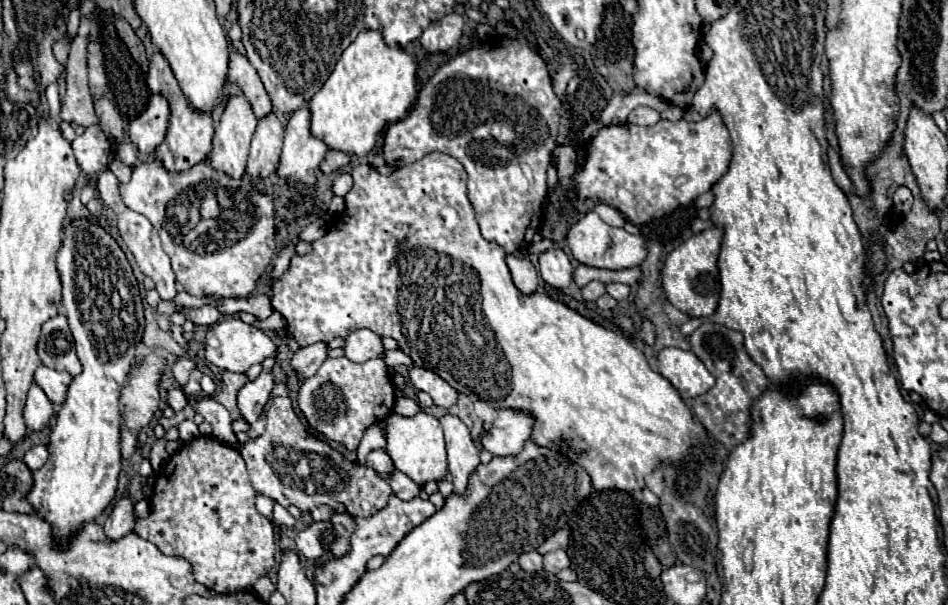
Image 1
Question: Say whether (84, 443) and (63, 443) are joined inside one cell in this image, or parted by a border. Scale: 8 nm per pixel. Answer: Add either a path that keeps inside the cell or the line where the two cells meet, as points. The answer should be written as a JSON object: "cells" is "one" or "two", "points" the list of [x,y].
{"cells":"one","points":[[73,444]]}

